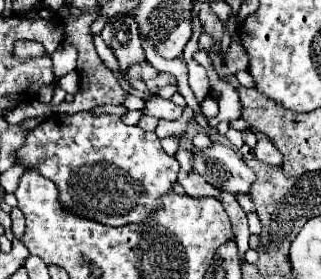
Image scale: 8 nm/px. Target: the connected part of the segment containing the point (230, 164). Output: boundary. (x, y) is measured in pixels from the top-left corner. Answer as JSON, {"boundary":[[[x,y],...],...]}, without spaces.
{"boundary":[[[213,142],[203,150],[193,148],[191,154],[193,168],[219,190],[231,194],[249,192],[249,186],[255,180],[255,176],[231,146]]]}

